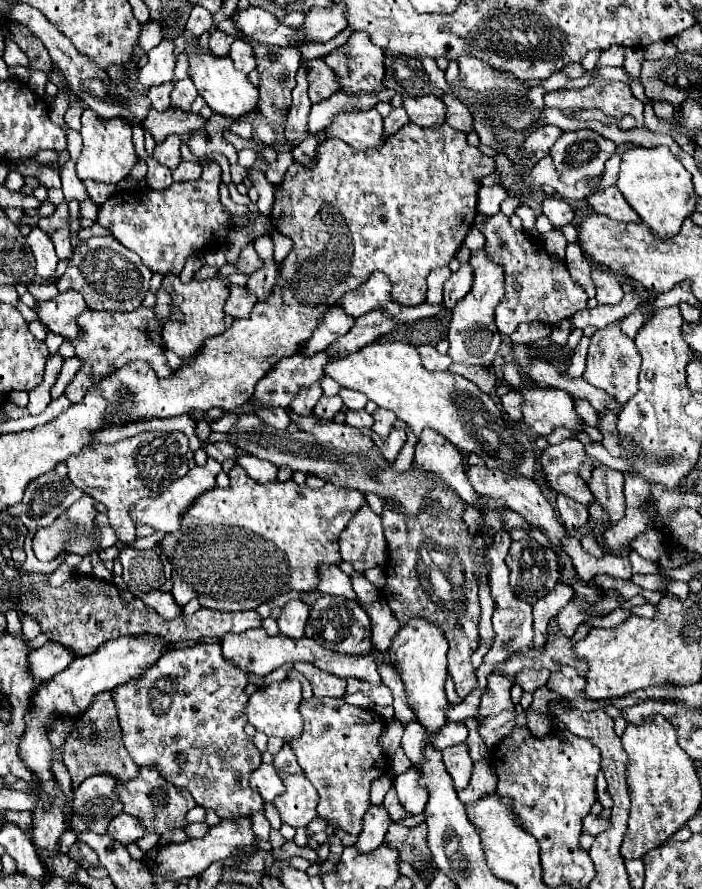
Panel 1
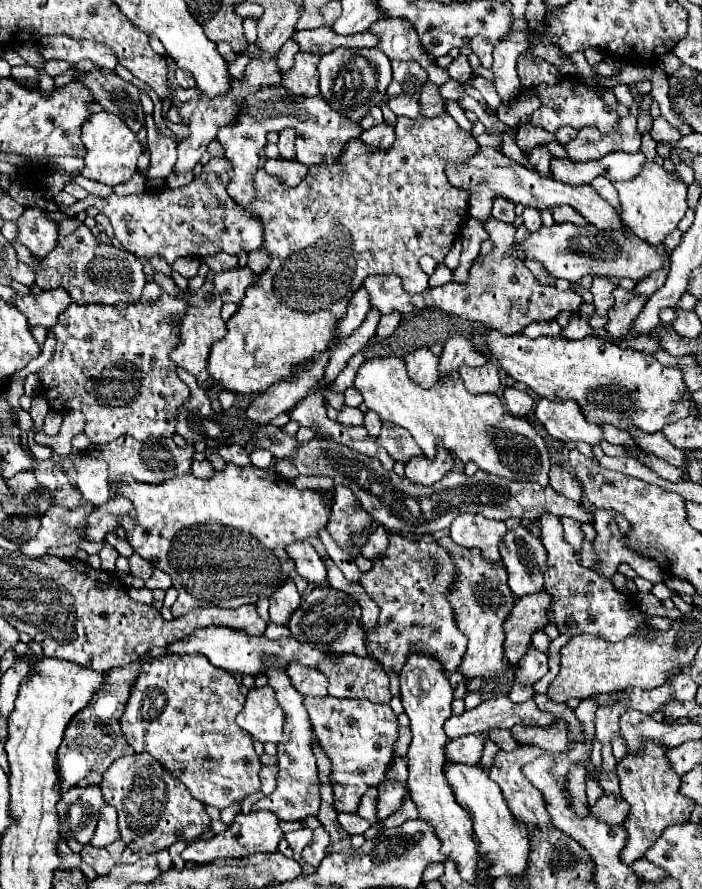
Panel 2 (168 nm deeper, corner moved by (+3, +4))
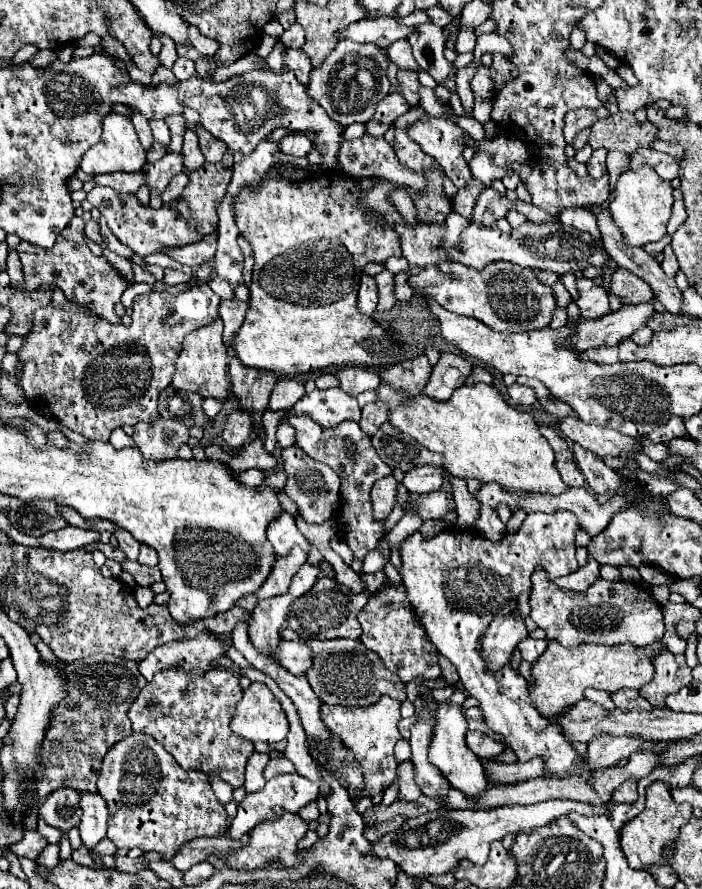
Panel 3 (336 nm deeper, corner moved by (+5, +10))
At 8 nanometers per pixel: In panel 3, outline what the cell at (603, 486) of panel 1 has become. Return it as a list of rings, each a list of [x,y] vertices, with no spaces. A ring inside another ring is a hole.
[[[590,558],[584,568],[578,568],[574,574],[568,574],[568,576],[558,578],[554,584],[558,588],[564,588],[564,590],[586,592],[592,586],[592,582],[596,582],[600,578],[600,572],[598,570],[600,570],[600,564]]]

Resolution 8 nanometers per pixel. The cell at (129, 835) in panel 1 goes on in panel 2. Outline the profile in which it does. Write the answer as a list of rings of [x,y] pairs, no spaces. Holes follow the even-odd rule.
[[[104,806],[100,812],[100,820],[98,820],[98,826],[96,826],[96,832],[94,832],[90,844],[104,848],[116,840],[118,840],[118,814],[112,806]]]

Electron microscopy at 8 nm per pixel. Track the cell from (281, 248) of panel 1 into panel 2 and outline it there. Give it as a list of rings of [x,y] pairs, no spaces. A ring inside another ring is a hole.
[[[258,248],[258,250],[254,250],[254,252],[248,254],[248,268],[256,276],[260,276],[262,270],[266,270],[270,266],[270,262],[272,262],[272,258],[270,258],[268,250],[264,250],[264,248]]]

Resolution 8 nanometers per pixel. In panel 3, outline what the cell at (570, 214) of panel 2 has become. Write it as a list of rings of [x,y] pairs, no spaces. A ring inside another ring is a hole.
[[[568,208],[568,210],[562,210],[558,218],[562,224],[572,226],[580,232],[588,232],[588,234],[596,236],[598,242],[602,242],[602,234],[600,234],[600,228],[596,224],[596,216],[588,208]]]

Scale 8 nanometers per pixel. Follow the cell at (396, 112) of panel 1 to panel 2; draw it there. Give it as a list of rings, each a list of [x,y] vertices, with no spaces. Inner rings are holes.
[[[382,122],[382,124],[378,124],[378,126],[372,126],[370,130],[364,130],[364,132],[362,132],[360,140],[362,140],[362,142],[368,142],[368,144],[380,148],[380,150],[386,150],[386,148],[390,148],[392,142],[394,142],[394,126],[386,124],[386,122]]]

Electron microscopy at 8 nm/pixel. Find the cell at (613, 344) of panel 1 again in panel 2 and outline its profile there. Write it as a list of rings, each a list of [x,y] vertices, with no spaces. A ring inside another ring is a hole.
[[[622,288],[614,290],[614,298],[616,302],[608,312],[608,324],[604,326],[604,330],[614,340],[620,340],[630,334],[634,318],[638,318],[638,314],[642,312],[646,298],[638,298],[632,294],[632,290],[622,290]]]

